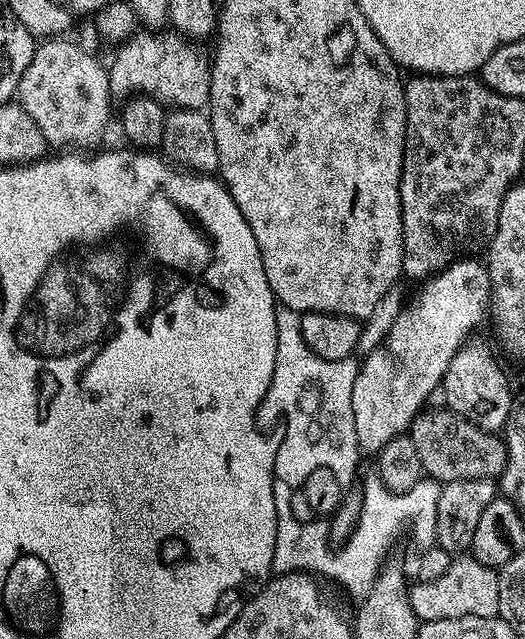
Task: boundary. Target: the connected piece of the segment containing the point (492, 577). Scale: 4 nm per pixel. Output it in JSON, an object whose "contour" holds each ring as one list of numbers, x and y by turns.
{"contour":[[460,553,453,558,450,569,446,569,442,577,425,583,413,582,408,600,416,618,425,623,442,621,446,617,494,617,500,613,499,584,497,568,482,565,482,561,478,561,471,553]]}

